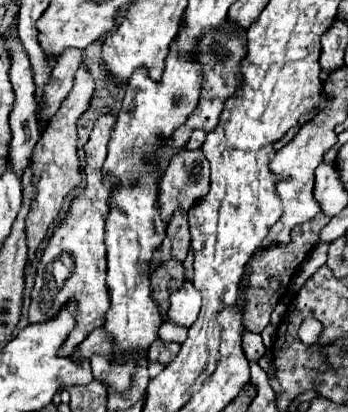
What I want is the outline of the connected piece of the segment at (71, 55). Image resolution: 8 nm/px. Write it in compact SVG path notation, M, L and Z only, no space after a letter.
M69 47L69 51L63 51L57 57L53 73L51 73L51 81L45 87L43 109L41 109L41 115L39 115L41 129L57 113L61 101L69 95L69 91L73 87L73 81L75 81L77 67L81 63L83 63L83 51L77 51L75 47Z

